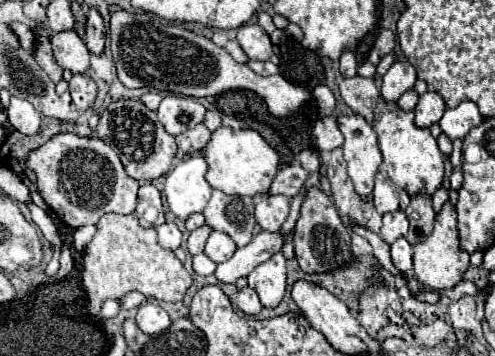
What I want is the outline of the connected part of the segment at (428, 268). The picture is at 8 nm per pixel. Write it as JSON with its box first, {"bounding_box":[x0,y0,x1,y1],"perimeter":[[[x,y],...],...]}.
{"bounding_box":[413,203,469,289],"perimeter":[[[445,203],[435,217],[433,233],[413,247],[413,271],[417,279],[429,289],[451,289],[463,281],[465,271],[469,269],[469,253],[461,251],[457,235],[457,213],[451,203]]]}

